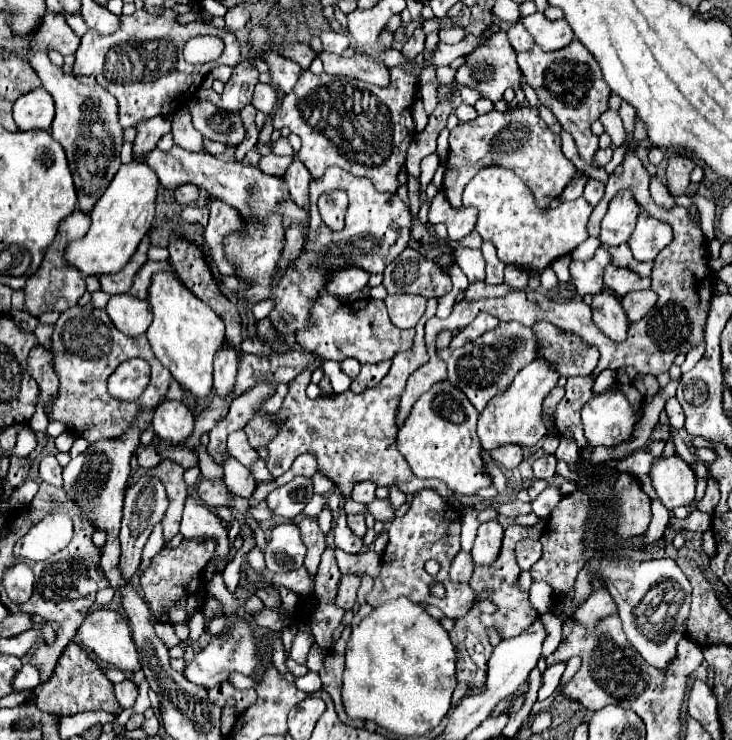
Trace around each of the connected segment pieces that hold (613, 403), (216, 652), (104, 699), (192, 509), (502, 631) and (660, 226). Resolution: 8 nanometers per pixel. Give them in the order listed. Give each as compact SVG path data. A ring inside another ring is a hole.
M607 391L591 397L591 403L585 403L581 409L581 419L587 439L585 449L631 441L639 421L635 407L631 407L623 391Z
M239 619L239 621L235 621L231 625L231 629L227 629L223 633L223 639L215 639L207 649L203 649L197 655L197 667L185 667L183 675L191 683L195 683L195 685L201 685L205 689L211 689L217 683L227 681L229 679L229 673L233 673L233 671L239 671L243 675L253 675L255 669L259 667L259 659L261 657L263 655L259 655L257 645L255 645L255 639L251 635L251 627L247 625L247 621Z
M70 642L57 661L55 679L49 679L45 685L37 687L37 707L53 715L75 715L81 711L107 711L119 715L119 707L113 683L107 679L105 671L93 661L90 653L75 642Z
M199 497L185 499L185 511L183 511L183 519L181 519L181 535L185 539L215 539L217 541L215 557L223 557L229 553L225 525L213 511L209 511L207 505L201 505Z
M509 525L505 529L505 537L503 537L503 547L501 547L501 553L499 553L499 559L495 559L495 563L491 563L491 567L475 567L473 571L473 577L471 577L471 587L479 593L483 589L493 589L493 595L491 595L491 601L499 607L499 611L493 615L495 617L495 629L497 633L503 637L503 639L509 639L509 637L515 637L519 633L523 633L535 619L537 619L537 611L535 607L529 603L529 591L523 591L517 583L519 579L519 565L515 561L515 545L525 539L525 537L541 537L543 533L543 525L533 525L533 527L519 527L519 525Z
M641 213L635 225L635 231L629 239L629 247L637 261L653 261L657 253L671 243L673 231L667 223L651 219L651 215Z

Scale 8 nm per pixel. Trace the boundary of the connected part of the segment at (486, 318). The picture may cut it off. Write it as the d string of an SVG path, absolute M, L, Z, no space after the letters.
M479 313L479 315L473 319L473 323L469 323L465 329L461 329L461 331L453 337L453 341L451 341L449 347L451 347L451 349L463 347L465 343L469 343L469 341L481 337L483 333L495 329L497 323L499 323L499 319L495 319L493 315L489 315L489 313Z

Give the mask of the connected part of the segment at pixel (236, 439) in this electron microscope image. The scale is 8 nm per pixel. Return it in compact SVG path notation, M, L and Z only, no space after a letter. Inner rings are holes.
M239 429L239 431L235 431L235 433L229 435L229 439L227 439L227 449L229 449L229 453L231 453L235 459L239 459L239 463L243 463L245 467L249 467L249 465L257 459L257 451L249 447L247 435L245 435L243 429Z

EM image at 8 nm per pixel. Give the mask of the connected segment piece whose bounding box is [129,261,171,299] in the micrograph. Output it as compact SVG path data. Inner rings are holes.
M147 261L137 273L135 273L135 279L133 279L133 285L131 285L131 295L139 297L139 299L147 299L147 289L151 285L151 277L157 273L157 271L171 271L171 265L169 261Z

